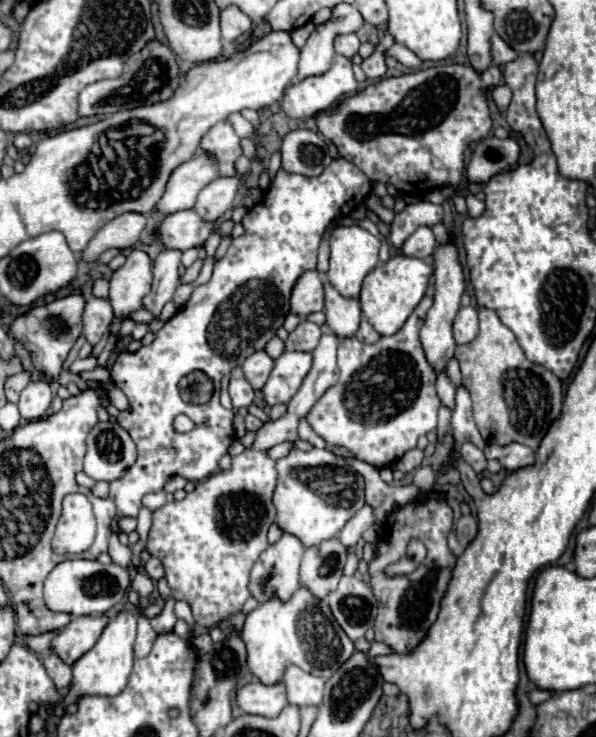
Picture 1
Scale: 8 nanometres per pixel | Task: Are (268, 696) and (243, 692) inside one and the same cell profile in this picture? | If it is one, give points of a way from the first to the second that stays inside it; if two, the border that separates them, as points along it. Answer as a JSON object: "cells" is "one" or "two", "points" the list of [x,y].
{"cells":"one","points":[[257,696]]}

